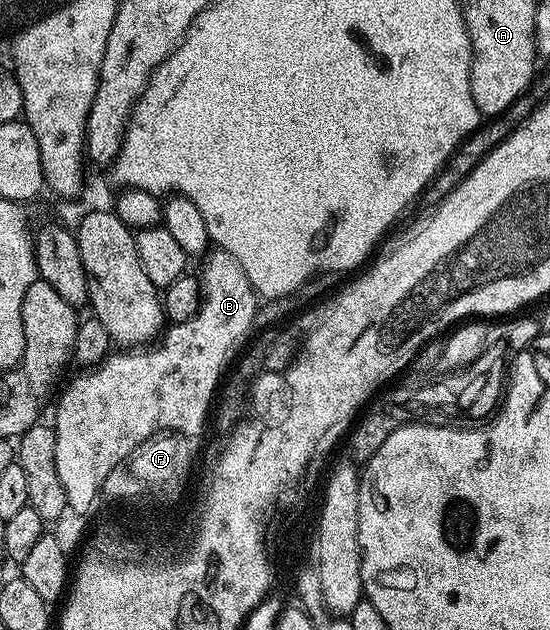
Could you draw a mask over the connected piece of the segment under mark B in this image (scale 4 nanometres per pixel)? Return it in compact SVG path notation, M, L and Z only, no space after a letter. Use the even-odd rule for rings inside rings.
M208 250L202 263L201 302L193 317L180 323L171 323L146 349L119 349L108 354L94 367L80 370L80 375L67 388L64 386L58 392L59 404L55 407L53 422L55 464L57 477L61 477L61 489L65 489L67 506L72 512L87 507L103 475L156 427L178 427L183 431L197 432L200 425L208 426L213 400L236 354L235 346L252 333L261 299L256 295L249 277L245 277L245 269L237 265L228 251Z

